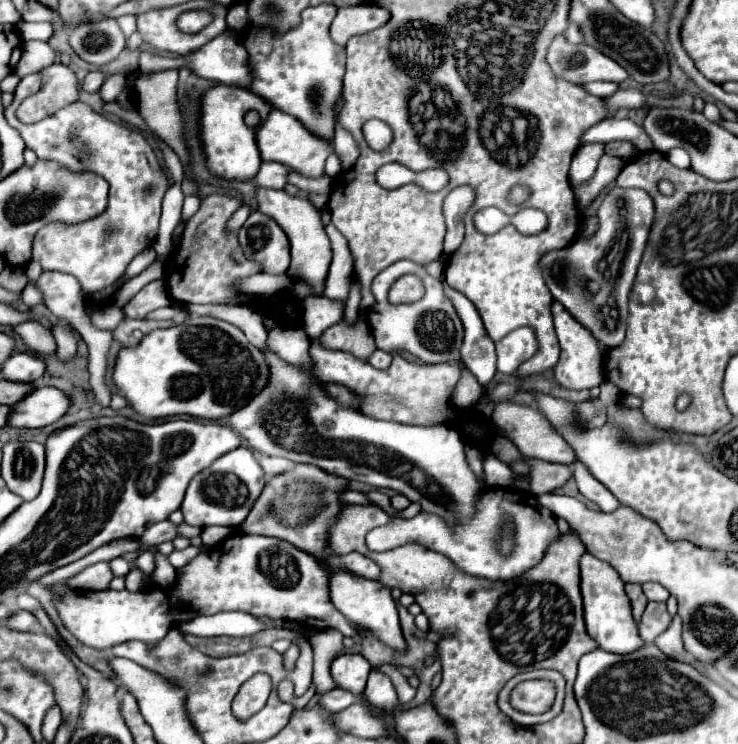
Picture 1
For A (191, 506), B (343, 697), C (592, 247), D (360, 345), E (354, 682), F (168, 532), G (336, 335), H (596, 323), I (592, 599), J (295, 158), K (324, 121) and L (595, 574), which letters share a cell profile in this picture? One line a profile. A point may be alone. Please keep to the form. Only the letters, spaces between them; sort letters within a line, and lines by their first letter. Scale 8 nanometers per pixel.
A
B
C H
D G
E
F
I L
J
K

